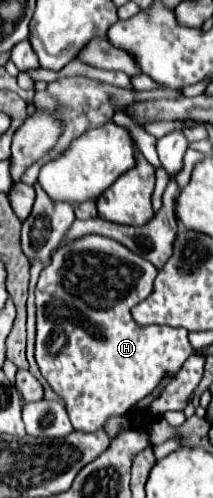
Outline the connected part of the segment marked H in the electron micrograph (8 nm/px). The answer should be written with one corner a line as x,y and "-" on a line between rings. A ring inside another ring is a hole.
100,235
80,237
74,243
58,247
52,253
50,263
44,267
44,271
38,279
38,285
36,285
36,351
34,351
34,359
38,363
38,369
40,369
42,377
48,381
48,385
54,389
54,393
58,393
64,399
64,405
68,409
68,415
70,415
70,421
72,421
74,429
78,429
78,431
98,431
98,429
104,427
104,421
108,417
128,413
140,399
148,397
166,377
176,377
176,373
180,371
184,361
194,353
194,349
188,341
188,331
186,329
168,329
168,327
158,327
158,325
140,327
140,325
136,325
136,321
132,321
130,309
134,305
138,305
140,301
144,301
152,293
156,273
158,273
158,269
148,259
132,253
130,249
120,245
118,241
112,241
112,239
106,239
106,237
100,237

